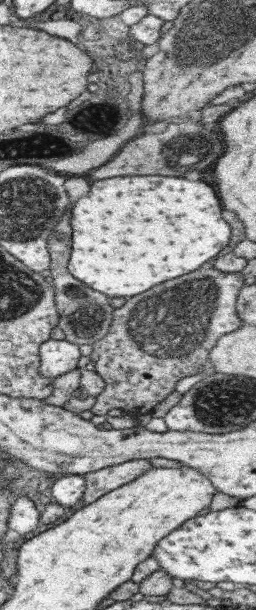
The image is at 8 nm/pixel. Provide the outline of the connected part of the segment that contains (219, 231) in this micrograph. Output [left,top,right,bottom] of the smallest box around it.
[68,176,230,298]

